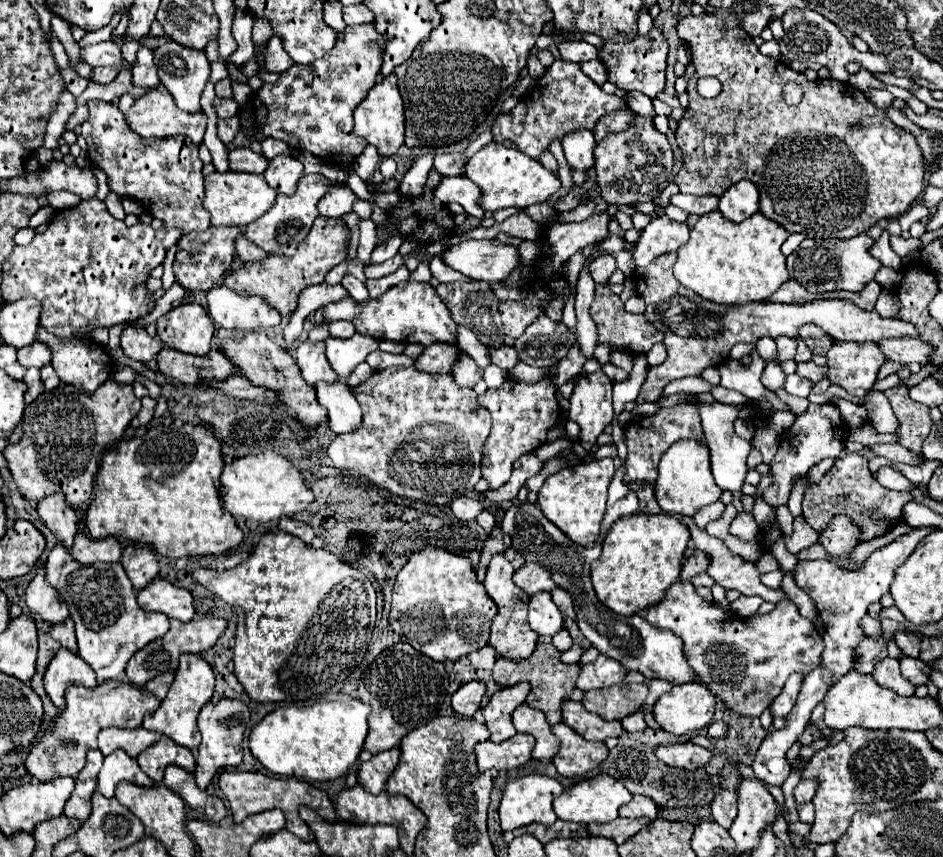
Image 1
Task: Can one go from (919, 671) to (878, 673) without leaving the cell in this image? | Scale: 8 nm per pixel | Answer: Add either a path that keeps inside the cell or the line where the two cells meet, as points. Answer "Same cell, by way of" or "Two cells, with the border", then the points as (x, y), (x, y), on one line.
Two cells, with the border (900, 660), (900, 671), (903, 675), (903, 678), (906, 678), (911, 684), (914, 684), (916, 687)

